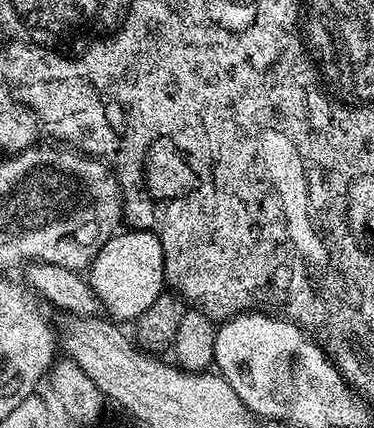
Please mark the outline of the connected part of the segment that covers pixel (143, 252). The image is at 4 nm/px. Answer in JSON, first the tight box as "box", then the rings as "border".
{"box":[86,228,165,323],"border":[[[128,228],[117,232],[96,253],[96,259],[92,261],[86,277],[96,294],[97,303],[103,309],[105,306],[113,314],[109,314],[113,319],[131,323],[140,318],[142,312],[146,312],[146,308],[150,308],[150,304],[154,304],[160,294],[165,293],[162,244],[150,230]]]}

